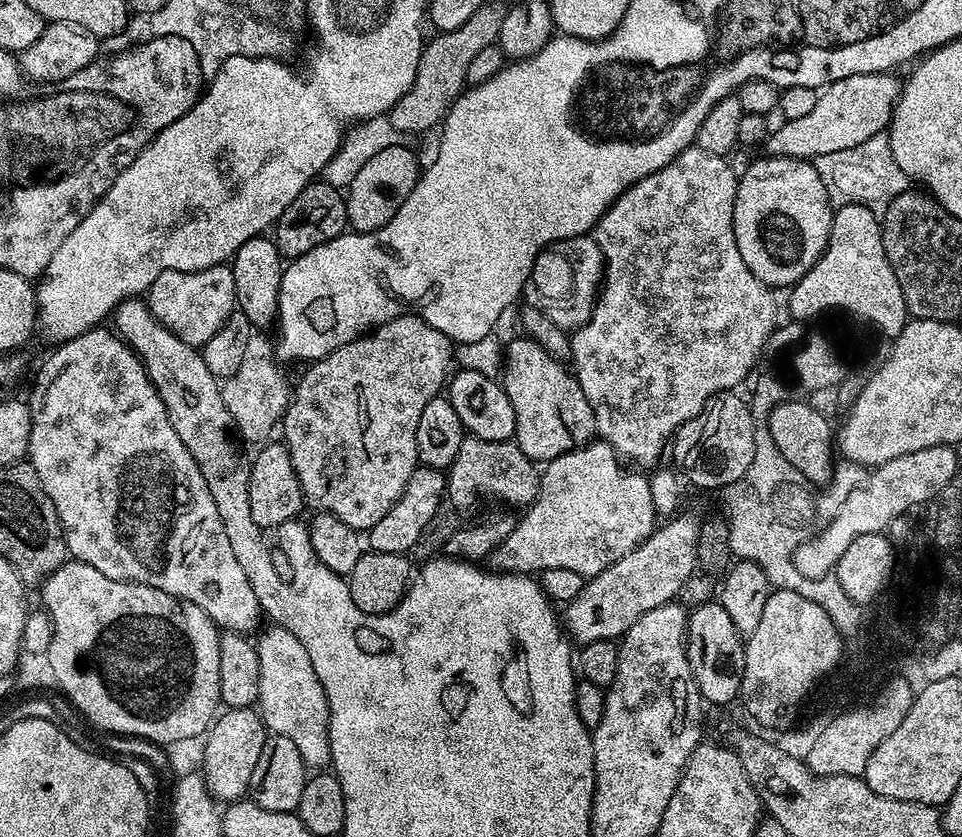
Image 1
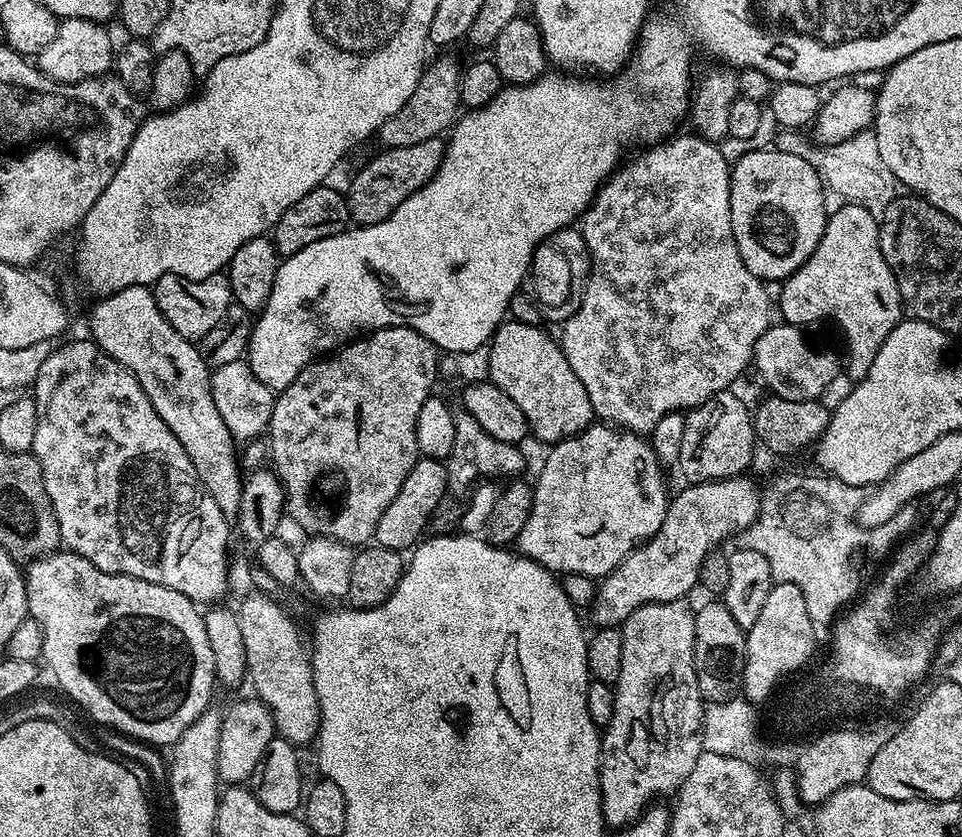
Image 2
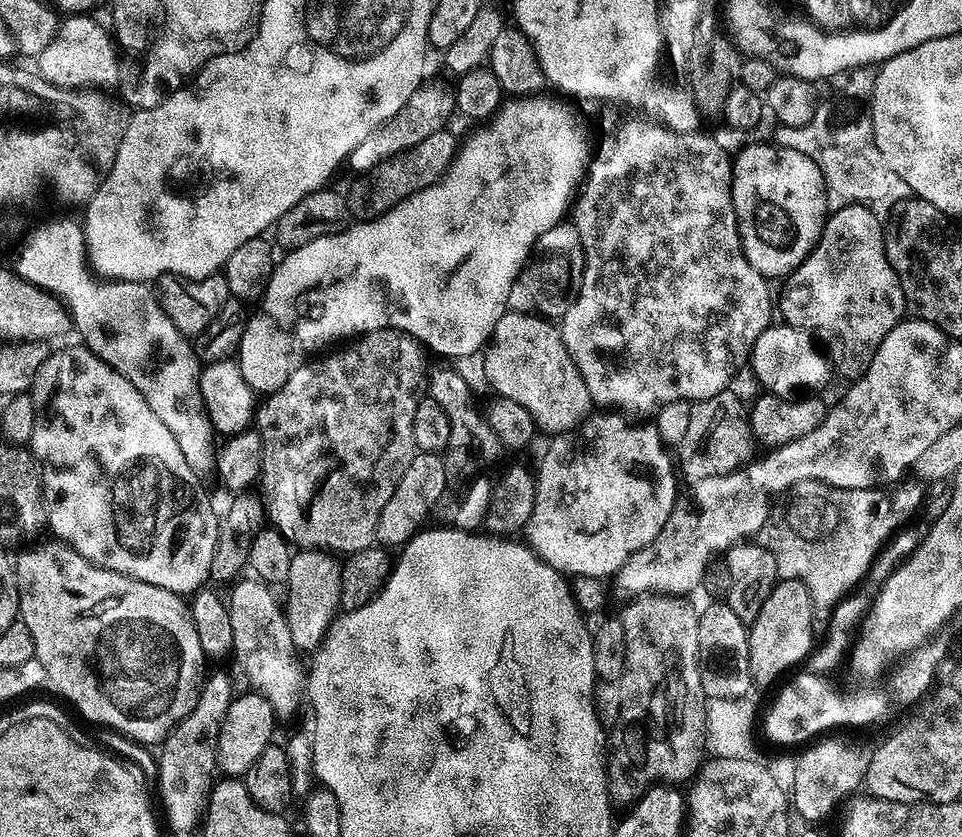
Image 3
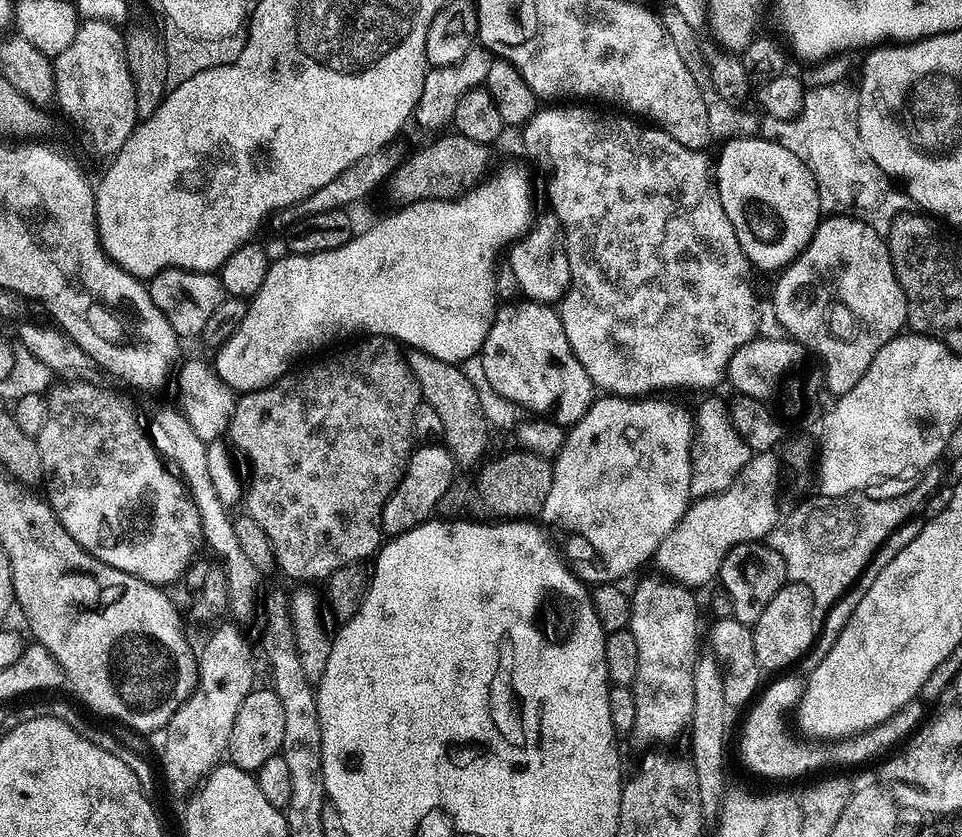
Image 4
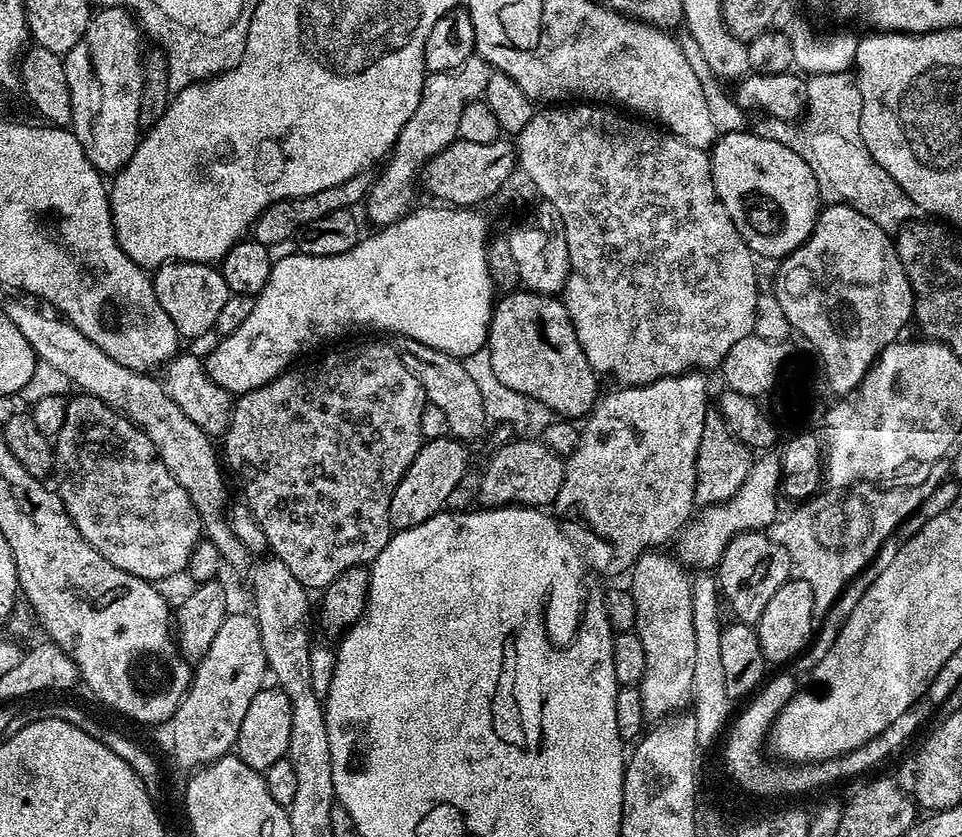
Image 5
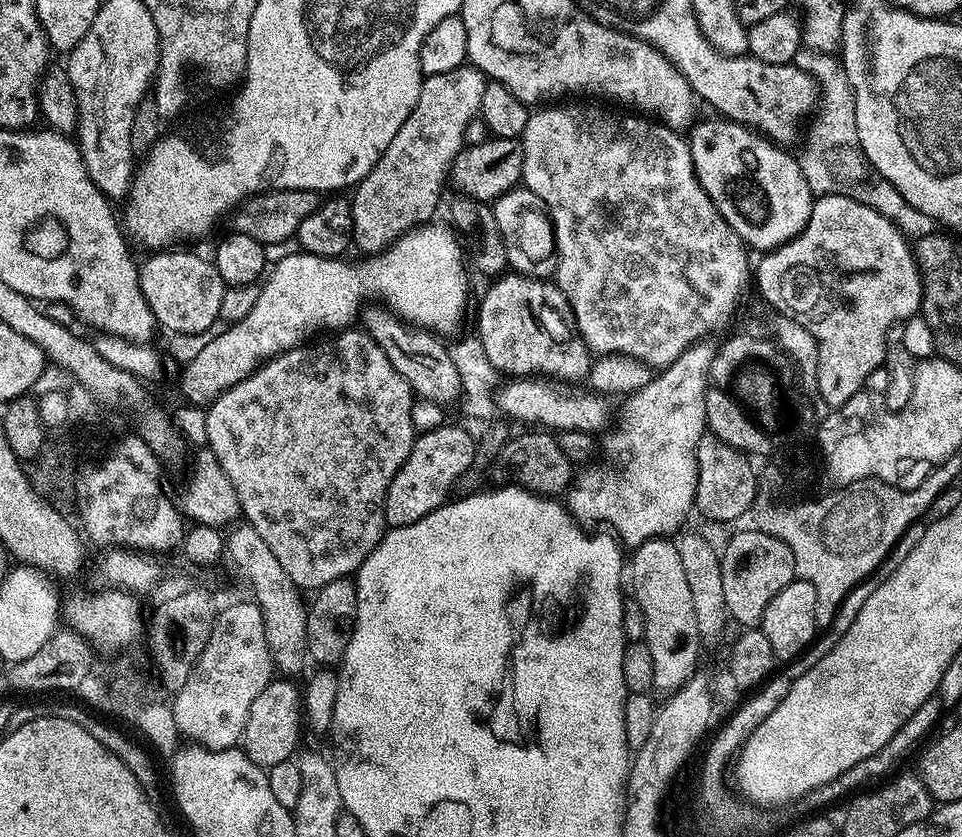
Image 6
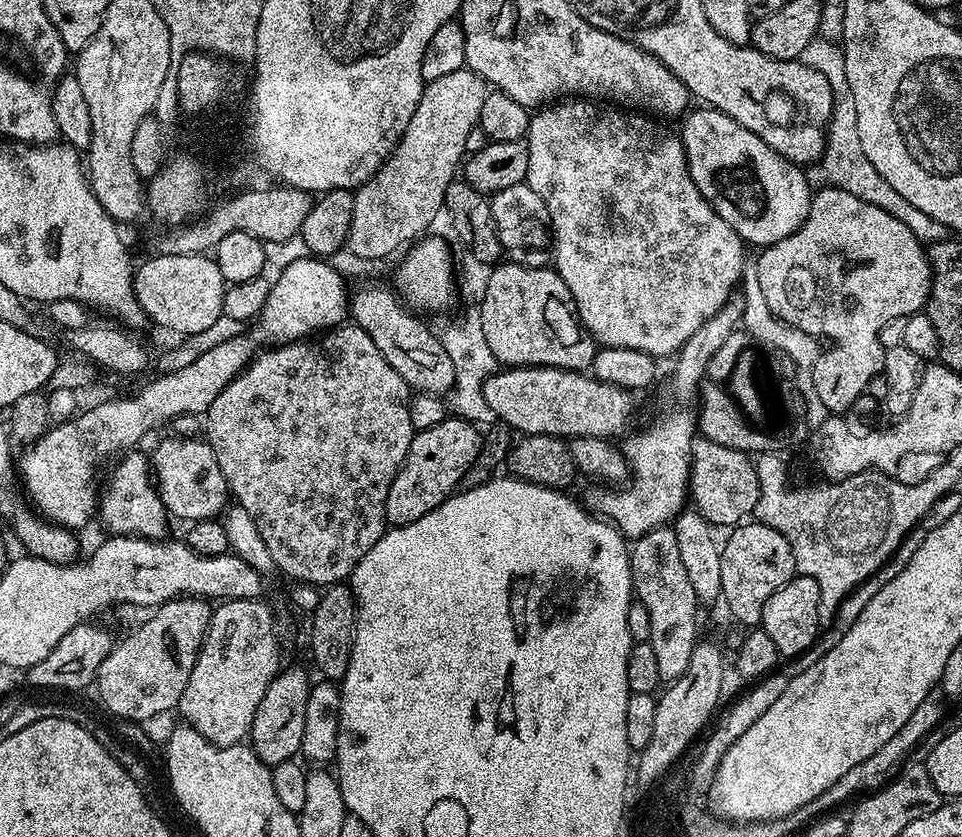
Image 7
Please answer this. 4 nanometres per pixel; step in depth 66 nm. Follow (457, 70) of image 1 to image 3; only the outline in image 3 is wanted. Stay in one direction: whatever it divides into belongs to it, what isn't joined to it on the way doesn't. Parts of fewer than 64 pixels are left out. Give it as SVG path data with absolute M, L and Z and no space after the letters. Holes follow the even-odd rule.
M431 82L425 83L410 98L410 102L402 108L399 115L388 120L383 127L379 128L366 142L360 142L356 149L349 154L346 164L356 172L371 174L388 160L409 152L418 142L430 138L430 134L438 134L449 127L448 119L454 116L454 98L442 88L435 88Z

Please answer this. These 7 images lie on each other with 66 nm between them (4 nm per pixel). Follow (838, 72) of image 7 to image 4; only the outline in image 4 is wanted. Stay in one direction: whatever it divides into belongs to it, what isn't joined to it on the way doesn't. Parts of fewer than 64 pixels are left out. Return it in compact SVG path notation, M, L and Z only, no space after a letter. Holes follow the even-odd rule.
M841 82L839 84L828 85L828 86L818 86L817 88L809 88L804 93L804 105L798 110L798 115L800 116L797 120L772 120L776 118L764 118L760 121L759 135L766 140L773 140L778 146L786 146L786 150L790 150L798 157L801 162L804 163L806 167L812 171L812 176L816 179L816 189L820 195L820 211L824 214L844 214L849 210L855 210L858 213L859 219L867 220L871 228L875 232L886 234L890 230L892 225L892 220L899 212L905 211L909 207L910 201L908 198L908 193L901 190L893 181L886 175L881 168L878 166L878 162L874 162L874 158L870 158L870 154L866 154L866 146L862 142L860 137L860 131L858 130L858 110L860 109L860 94L855 87L852 88L848 82Z

